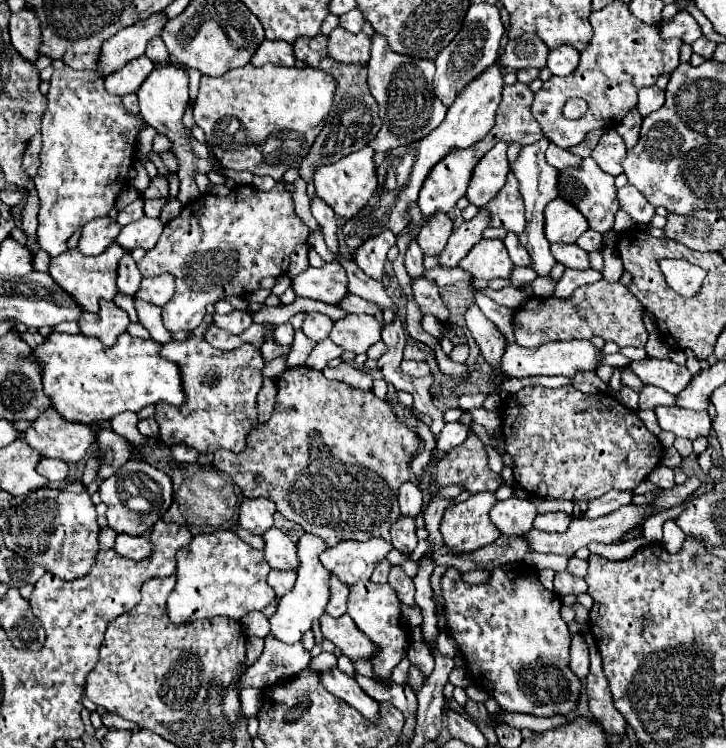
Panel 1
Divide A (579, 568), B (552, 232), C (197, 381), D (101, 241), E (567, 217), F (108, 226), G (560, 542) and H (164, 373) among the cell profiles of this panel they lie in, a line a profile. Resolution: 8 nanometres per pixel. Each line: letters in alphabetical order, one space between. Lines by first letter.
A
B E
C
D F
G
H

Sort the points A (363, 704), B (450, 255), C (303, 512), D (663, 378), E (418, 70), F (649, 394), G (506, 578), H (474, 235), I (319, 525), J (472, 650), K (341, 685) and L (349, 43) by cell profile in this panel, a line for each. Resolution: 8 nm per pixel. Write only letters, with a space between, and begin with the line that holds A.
A K
B H
C I
D
E
F
G J
L

